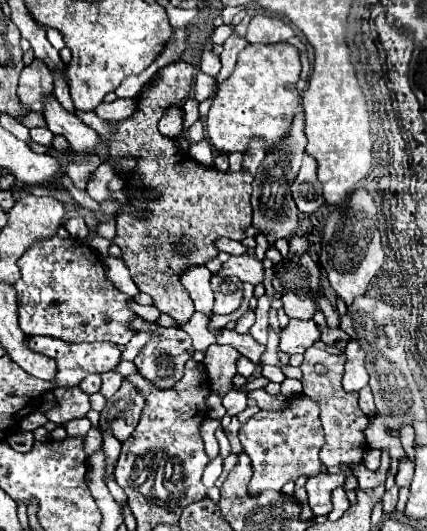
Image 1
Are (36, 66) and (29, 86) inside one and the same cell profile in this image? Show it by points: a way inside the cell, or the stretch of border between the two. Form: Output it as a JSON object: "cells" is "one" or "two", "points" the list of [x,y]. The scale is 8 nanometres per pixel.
{"cells":"one","points":[[34,76]]}

